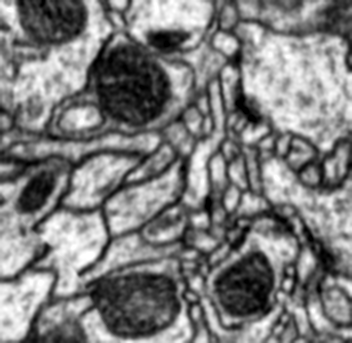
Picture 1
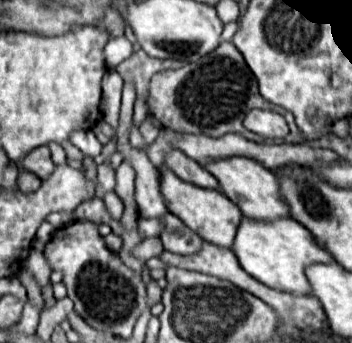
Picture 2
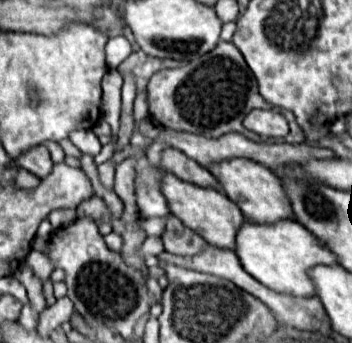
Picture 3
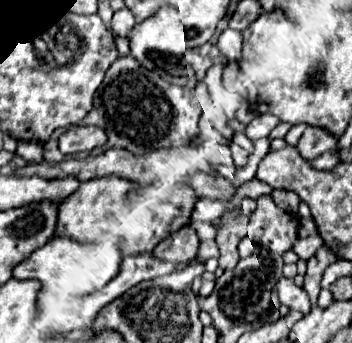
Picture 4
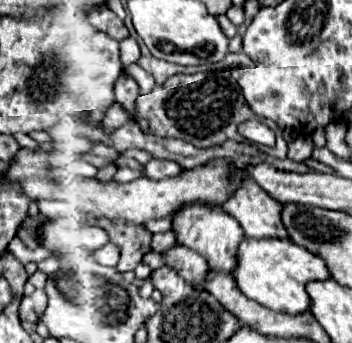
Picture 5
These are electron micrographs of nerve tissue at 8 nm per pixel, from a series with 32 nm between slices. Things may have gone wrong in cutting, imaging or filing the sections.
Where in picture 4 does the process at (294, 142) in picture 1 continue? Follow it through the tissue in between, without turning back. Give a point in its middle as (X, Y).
(316, 142)

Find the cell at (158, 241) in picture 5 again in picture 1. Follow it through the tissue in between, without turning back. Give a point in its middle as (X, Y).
(200, 221)

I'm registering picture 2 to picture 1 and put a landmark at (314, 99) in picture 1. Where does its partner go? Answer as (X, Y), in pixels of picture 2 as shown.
(27, 105)

